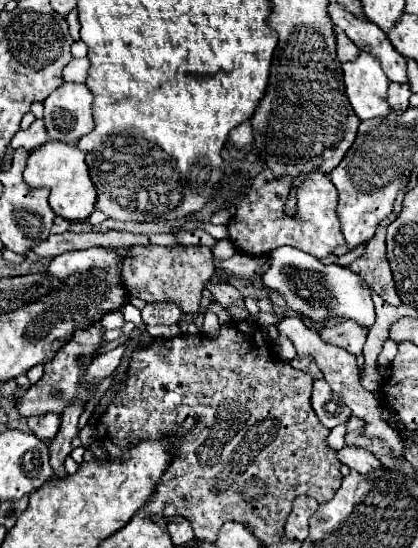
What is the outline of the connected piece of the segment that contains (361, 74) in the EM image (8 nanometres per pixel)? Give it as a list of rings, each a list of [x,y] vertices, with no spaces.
[[[360,51],[360,55],[354,61],[346,63],[342,69],[346,97],[354,113],[362,121],[372,117],[386,117],[390,113],[390,105],[386,101],[390,81],[384,75],[378,59],[370,53]]]

